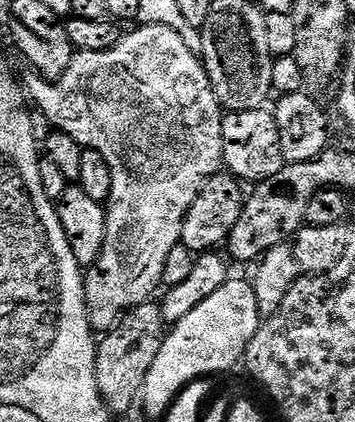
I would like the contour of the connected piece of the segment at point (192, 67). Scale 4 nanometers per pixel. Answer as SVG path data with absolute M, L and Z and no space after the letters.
M150 24L148 26L137 26L137 31L132 31L123 36L120 42L111 51L94 51L91 53L80 53L73 58L72 64L64 70L63 75L54 82L39 81L32 87L32 95L36 98L38 106L44 110L44 115L53 123L57 132L69 135L74 142L79 143L81 148L89 151L97 151L106 161L112 178L112 192L106 204L104 213L104 244L100 250L100 257L95 267L87 272L84 281L84 300L86 301L88 316L93 330L98 333L106 333L132 308L149 302L153 298L156 286L161 286L164 277L164 268L161 266L165 254L181 246L180 234L186 213L190 205L202 193L202 189L211 180L221 174L224 162L224 117L220 102L216 99L214 89L208 80L208 74L204 71L203 62L198 58L197 52L192 51L184 44L185 36L172 28Z

